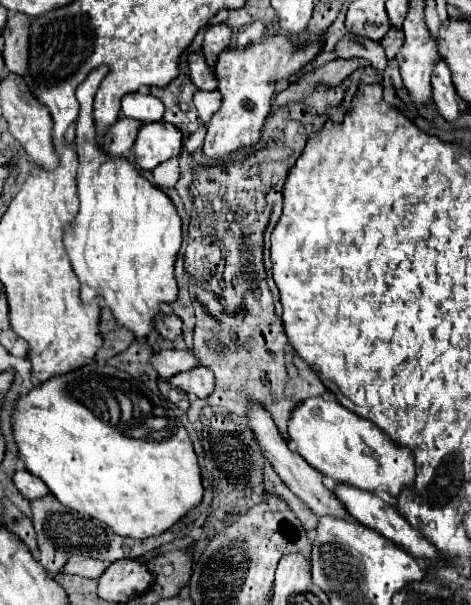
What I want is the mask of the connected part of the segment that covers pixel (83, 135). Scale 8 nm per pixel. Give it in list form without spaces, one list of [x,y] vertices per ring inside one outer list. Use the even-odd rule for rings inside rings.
[[[96,68],[88,74],[88,78],[78,86],[76,98],[80,102],[80,116],[76,122],[76,152],[78,152],[78,214],[74,216],[72,224],[64,228],[64,244],[72,262],[72,268],[82,284],[80,298],[84,304],[100,300],[106,306],[116,324],[134,332],[134,336],[148,338],[156,326],[156,318],[176,300],[178,286],[174,278],[174,262],[182,242],[182,222],[172,204],[172,200],[152,186],[140,172],[126,160],[126,158],[108,158],[96,146],[96,132],[94,132],[94,118],[92,118],[92,100],[94,94],[106,76],[108,68]]]

